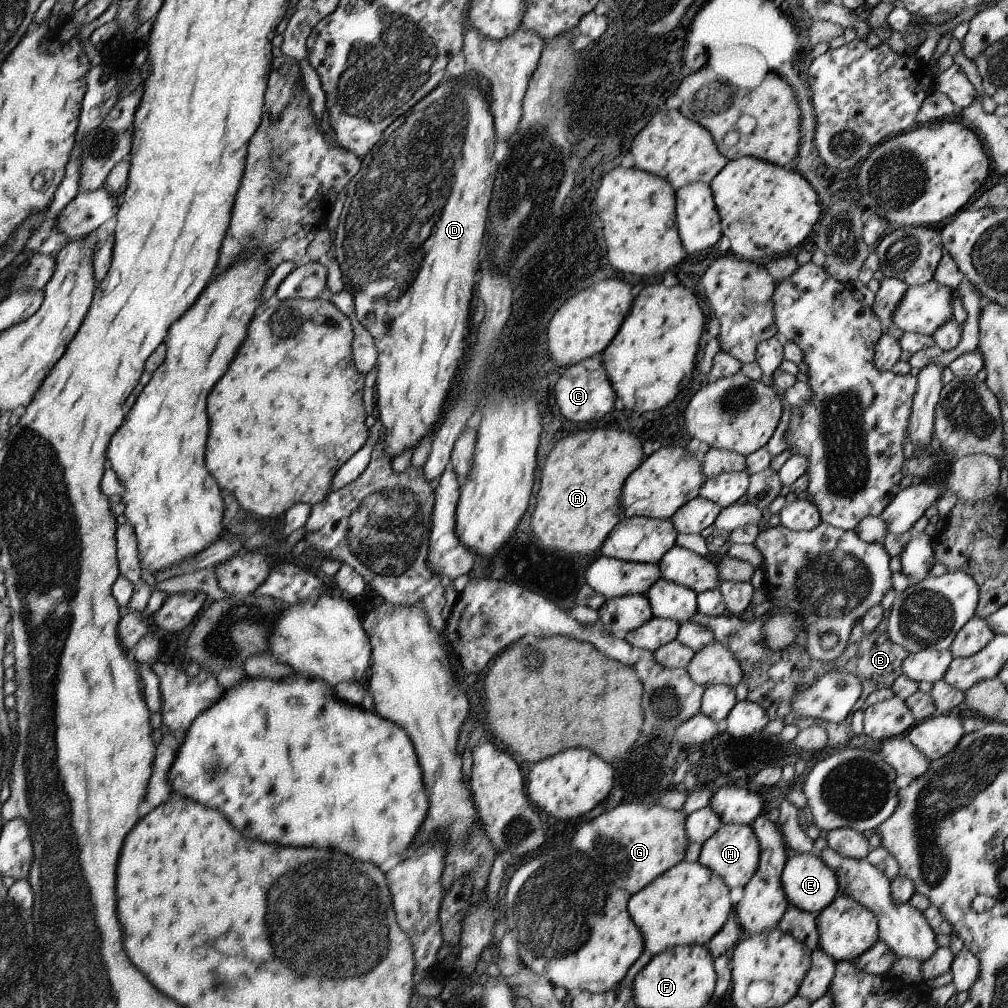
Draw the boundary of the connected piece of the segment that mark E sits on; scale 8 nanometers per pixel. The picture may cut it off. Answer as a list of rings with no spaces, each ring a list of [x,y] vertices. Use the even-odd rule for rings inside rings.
[[[796,853],[786,862],[781,882],[789,905],[810,913],[826,909],[837,897],[838,880],[820,857]]]

